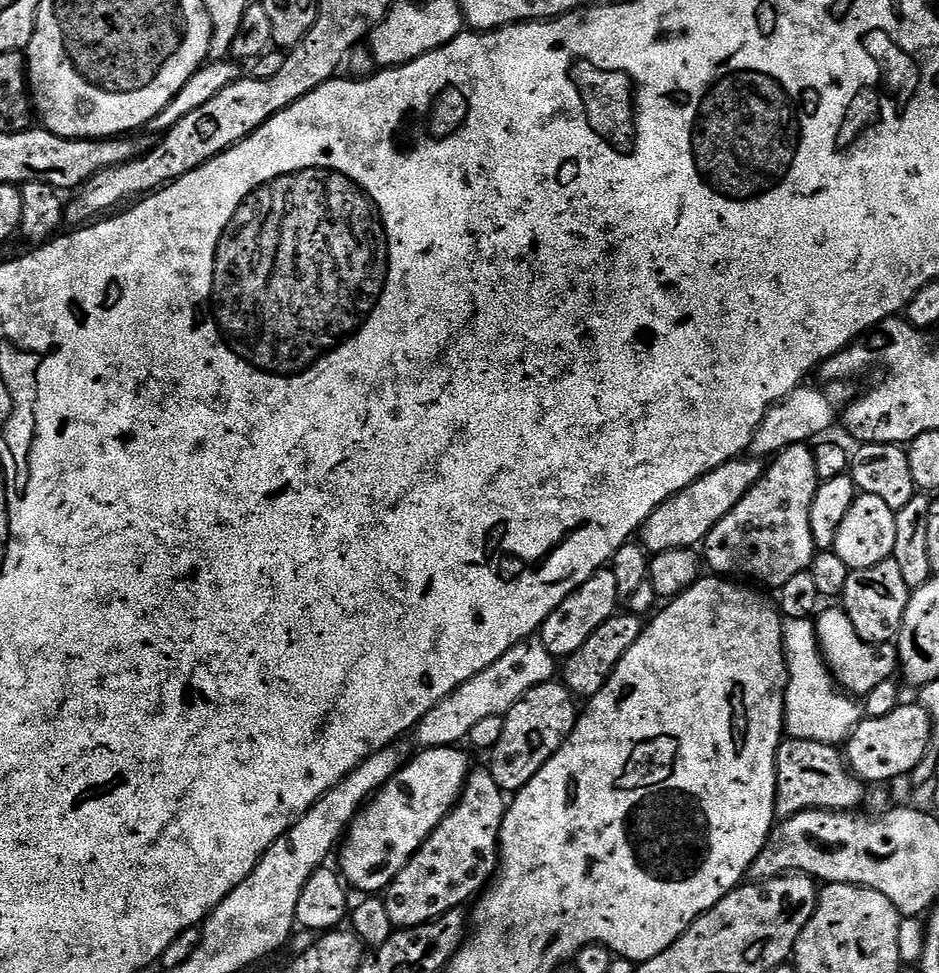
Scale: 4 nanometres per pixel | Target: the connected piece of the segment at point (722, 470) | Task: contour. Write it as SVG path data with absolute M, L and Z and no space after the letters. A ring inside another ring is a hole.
M737 458L710 470L705 476L699 476L686 490L674 494L666 502L662 502L644 520L644 527L638 533L639 543L645 552L655 554L674 550L675 548L691 548L703 545L704 540L742 502L742 498L757 484L764 473L766 464L760 458Z

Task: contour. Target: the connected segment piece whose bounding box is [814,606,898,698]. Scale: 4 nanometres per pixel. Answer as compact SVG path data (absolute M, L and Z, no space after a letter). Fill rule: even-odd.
M843 607L826 608L814 620L816 640L820 643L824 663L841 689L847 690L853 697L863 698L866 694L870 694L870 690L874 690L874 686L897 675L898 652L891 643L867 644L862 638L858 638Z

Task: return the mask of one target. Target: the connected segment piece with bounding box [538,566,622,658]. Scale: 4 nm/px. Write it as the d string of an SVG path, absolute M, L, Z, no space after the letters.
M611 567L599 568L597 572L590 574L590 578L586 578L586 582L582 582L582 586L578 586L578 590L574 590L561 601L550 614L550 618L546 618L539 630L538 638L546 646L546 650L550 650L552 656L572 656L580 649L582 642L586 642L586 638L590 638L590 634L594 634L594 630L602 626L602 622L617 615L619 608L616 607L619 604L621 607L622 598L618 594L618 581L614 578Z

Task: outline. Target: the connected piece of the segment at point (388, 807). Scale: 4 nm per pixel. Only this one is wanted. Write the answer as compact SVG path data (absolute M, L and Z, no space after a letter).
M453 746L450 748L425 748L423 750L417 751L417 756L413 758L412 761L405 763L400 767L394 774L394 778L390 778L384 785L380 788L379 792L375 796L371 797L361 807L360 811L356 813L356 816L349 824L346 835L343 837L342 843L338 848L338 856L340 852L340 868L338 867L338 872L341 877L346 881L347 887L349 889L357 888L358 891L364 892L360 894L380 894L383 893L389 886L394 882L394 878L402 870L402 866L406 866L406 862L410 862L410 858L419 848L422 846L422 842L426 842L426 838L430 838L430 834L435 830L438 825L442 822L442 818L446 818L452 813L452 808L455 804L460 801L460 791L464 788L464 782L468 779L468 774L470 771L470 763L468 764L468 756L464 753L465 749L460 746Z

